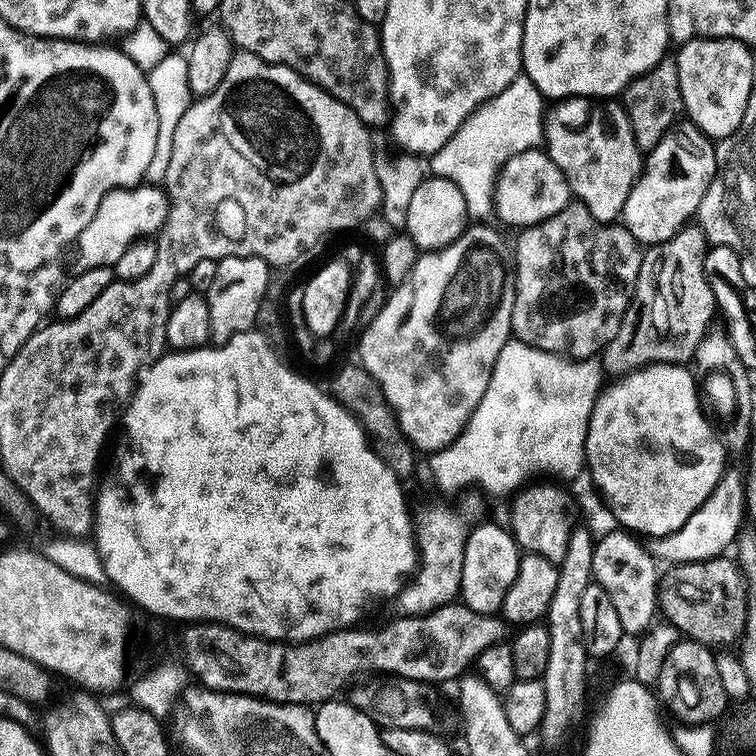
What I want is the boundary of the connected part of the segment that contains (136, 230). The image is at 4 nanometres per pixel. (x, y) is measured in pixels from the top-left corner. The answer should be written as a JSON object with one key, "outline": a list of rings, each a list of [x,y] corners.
{"outline":[[[148,186],[144,188],[115,188],[98,206],[98,214],[90,218],[90,226],[82,230],[80,239],[76,241],[74,248],[76,260],[81,269],[106,266],[112,268],[130,250],[130,246],[138,240],[152,238],[159,233],[161,226],[166,222],[168,213],[168,198],[160,186]]]}

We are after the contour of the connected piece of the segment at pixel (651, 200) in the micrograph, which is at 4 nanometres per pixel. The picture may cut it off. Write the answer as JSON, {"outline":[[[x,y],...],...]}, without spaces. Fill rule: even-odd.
{"outline":[[[691,122],[681,123],[671,132],[667,132],[662,138],[662,142],[658,142],[658,146],[654,146],[647,153],[644,171],[636,180],[636,185],[630,190],[630,198],[626,198],[622,217],[624,227],[630,230],[630,234],[634,234],[634,238],[642,246],[661,244],[674,238],[674,234],[683,230],[695,217],[698,206],[702,202],[702,194],[706,194],[715,173],[716,144],[705,136],[695,124]]]}

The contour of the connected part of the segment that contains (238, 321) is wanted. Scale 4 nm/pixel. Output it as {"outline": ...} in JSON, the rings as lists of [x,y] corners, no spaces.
{"outline":[[[223,256],[216,261],[214,282],[210,282],[206,299],[210,306],[211,343],[225,344],[243,332],[257,327],[256,319],[264,297],[269,295],[268,272],[270,265],[257,256]]]}

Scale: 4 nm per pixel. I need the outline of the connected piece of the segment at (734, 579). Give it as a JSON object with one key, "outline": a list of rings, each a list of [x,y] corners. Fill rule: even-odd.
{"outline":[[[717,558],[714,560],[696,560],[692,564],[678,564],[669,567],[668,573],[658,580],[658,608],[663,619],[673,624],[681,637],[697,640],[716,650],[724,650],[741,639],[748,618],[748,585],[735,559]]]}

